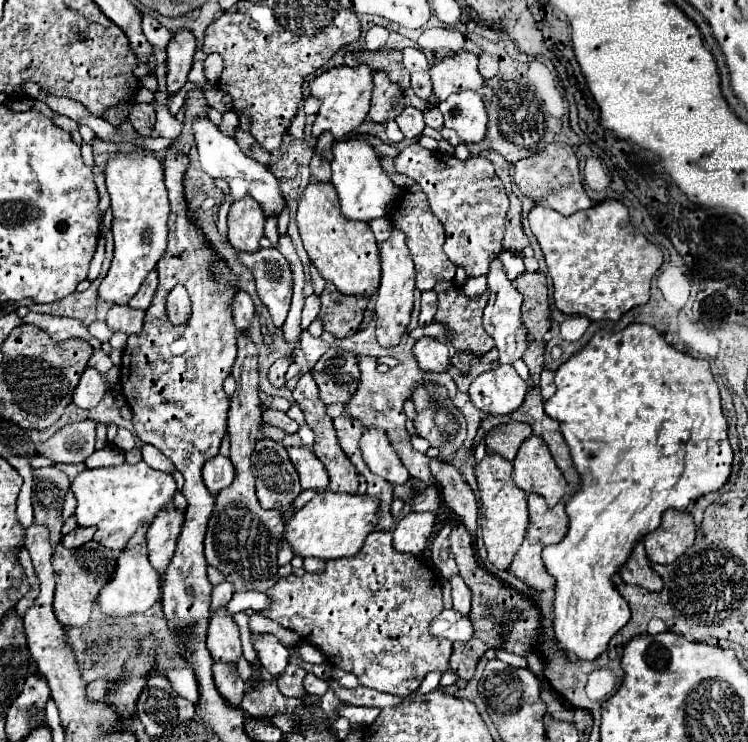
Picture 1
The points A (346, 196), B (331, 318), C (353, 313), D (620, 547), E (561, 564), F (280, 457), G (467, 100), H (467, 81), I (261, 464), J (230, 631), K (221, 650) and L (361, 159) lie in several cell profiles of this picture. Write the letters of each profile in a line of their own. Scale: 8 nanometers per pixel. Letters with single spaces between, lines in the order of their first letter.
A L
B C
D E
F I
G
H
J K

